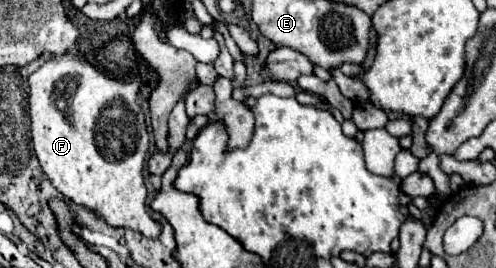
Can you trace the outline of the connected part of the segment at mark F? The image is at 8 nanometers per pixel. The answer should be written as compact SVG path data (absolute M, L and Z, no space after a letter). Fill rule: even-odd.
M81 52L65 54L59 60L45 62L39 70L29 76L29 112L33 146L39 164L53 186L71 202L95 210L111 226L125 226L141 232L147 238L161 234L161 224L147 212L145 198L147 186L143 178L143 164L149 150L149 134L145 126L143 108L137 102L141 78L137 74L125 78L113 78L103 70L97 70ZM65 100L67 110L59 110L57 102Z

